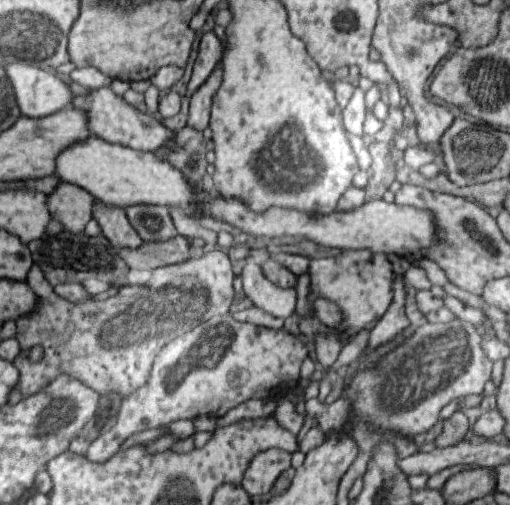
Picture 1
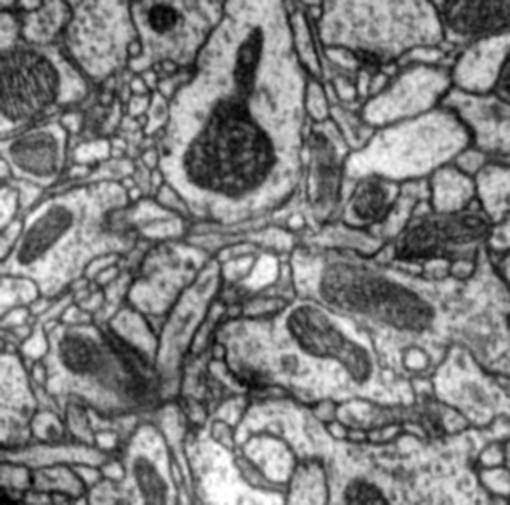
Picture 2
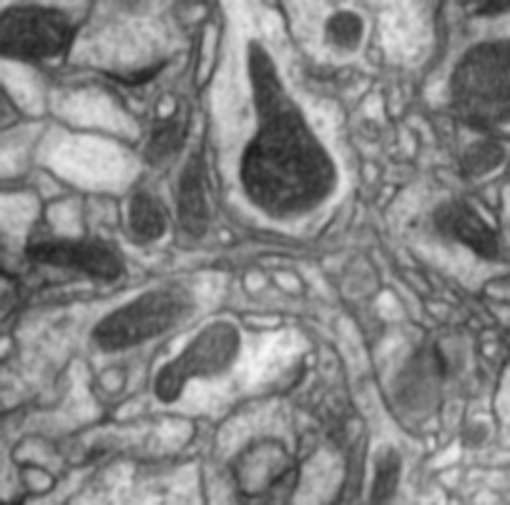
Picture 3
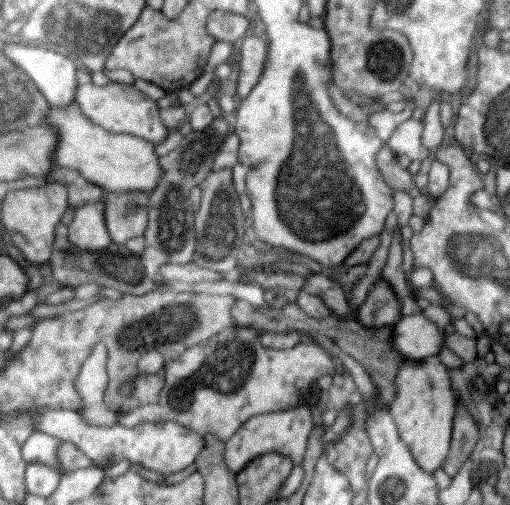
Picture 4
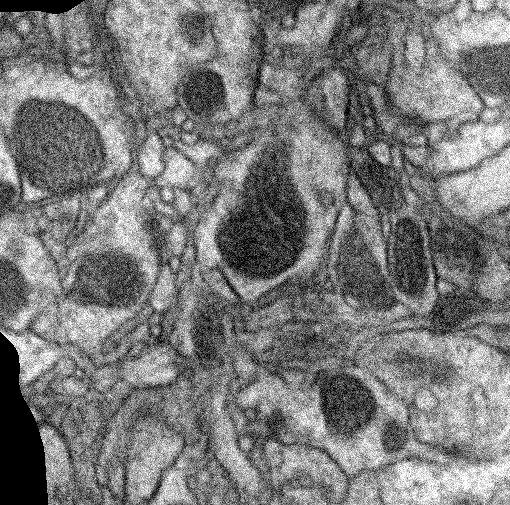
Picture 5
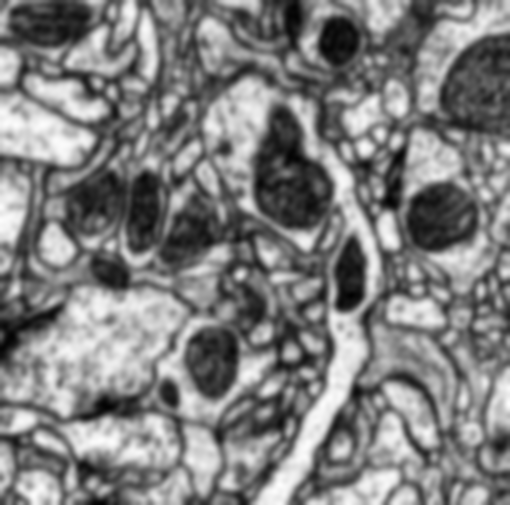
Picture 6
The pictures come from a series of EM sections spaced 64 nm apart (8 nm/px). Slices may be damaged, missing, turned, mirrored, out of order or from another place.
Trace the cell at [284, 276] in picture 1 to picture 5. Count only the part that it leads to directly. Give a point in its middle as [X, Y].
[258, 342]

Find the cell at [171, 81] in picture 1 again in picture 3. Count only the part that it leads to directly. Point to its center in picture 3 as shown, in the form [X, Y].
[179, 64]

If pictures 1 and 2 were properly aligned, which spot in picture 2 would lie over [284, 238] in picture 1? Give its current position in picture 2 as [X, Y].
[236, 227]

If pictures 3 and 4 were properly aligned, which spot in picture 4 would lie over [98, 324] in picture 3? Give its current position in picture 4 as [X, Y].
[116, 329]

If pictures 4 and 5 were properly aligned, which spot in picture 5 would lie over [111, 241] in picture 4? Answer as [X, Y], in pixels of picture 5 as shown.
[469, 281]

